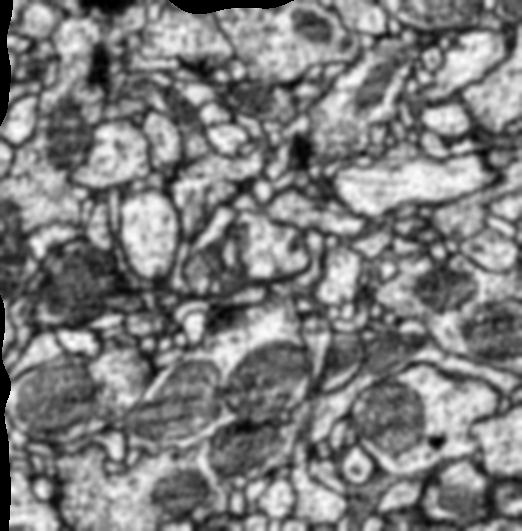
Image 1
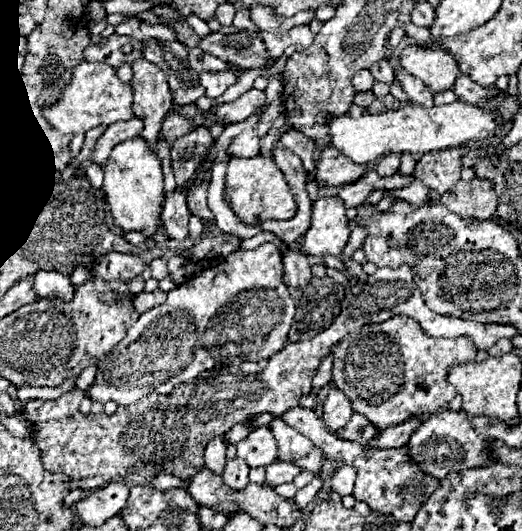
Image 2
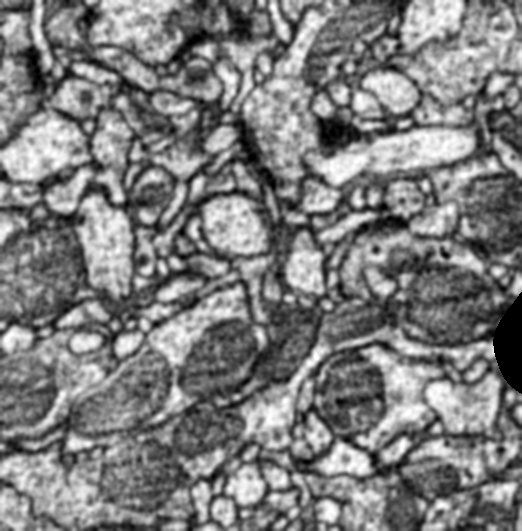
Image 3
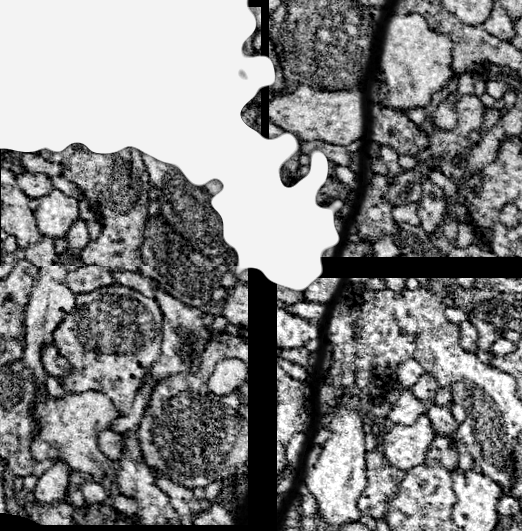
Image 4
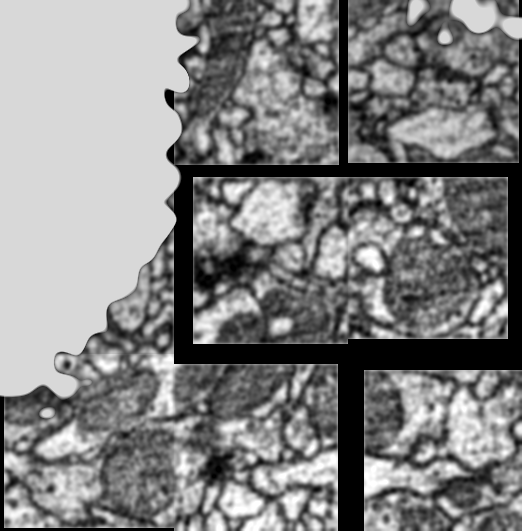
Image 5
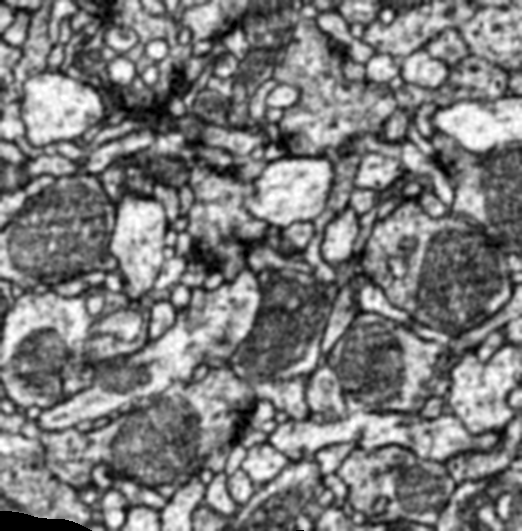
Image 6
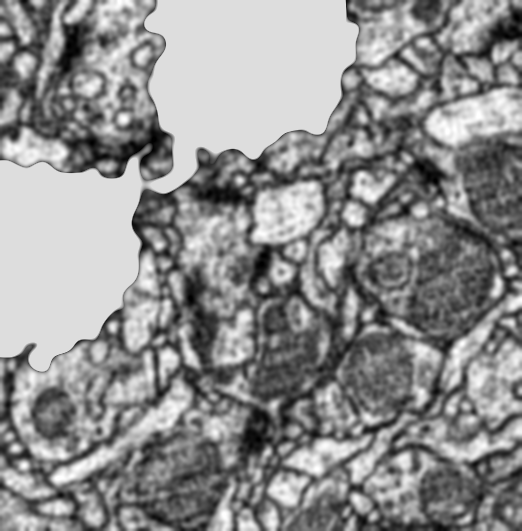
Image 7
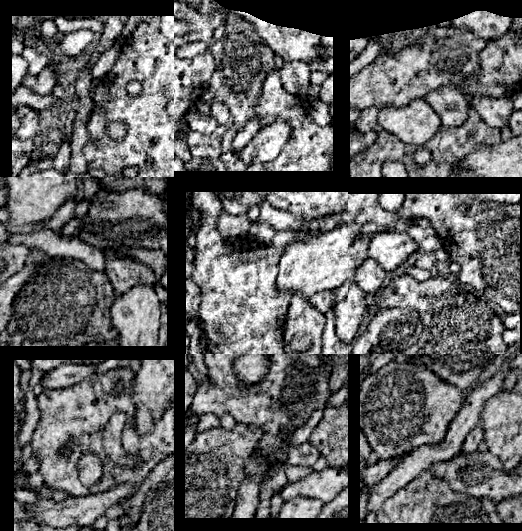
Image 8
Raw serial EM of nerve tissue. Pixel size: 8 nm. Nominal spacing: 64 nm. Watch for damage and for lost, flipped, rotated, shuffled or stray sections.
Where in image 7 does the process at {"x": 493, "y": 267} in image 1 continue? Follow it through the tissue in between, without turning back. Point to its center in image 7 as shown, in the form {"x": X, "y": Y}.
{"x": 419, "y": 210}

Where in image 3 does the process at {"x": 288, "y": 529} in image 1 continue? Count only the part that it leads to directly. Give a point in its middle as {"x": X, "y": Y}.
{"x": 280, "y": 502}

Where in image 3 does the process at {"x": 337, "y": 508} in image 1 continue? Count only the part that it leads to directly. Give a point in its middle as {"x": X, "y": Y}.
{"x": 278, "y": 479}

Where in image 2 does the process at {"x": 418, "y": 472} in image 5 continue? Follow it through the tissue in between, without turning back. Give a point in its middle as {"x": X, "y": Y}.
{"x": 359, "y": 431}

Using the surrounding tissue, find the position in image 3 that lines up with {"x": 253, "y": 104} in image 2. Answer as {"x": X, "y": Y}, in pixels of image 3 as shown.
{"x": 215, "y": 140}

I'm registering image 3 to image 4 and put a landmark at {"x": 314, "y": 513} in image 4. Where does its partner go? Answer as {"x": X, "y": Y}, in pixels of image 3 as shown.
{"x": 482, "y": 161}

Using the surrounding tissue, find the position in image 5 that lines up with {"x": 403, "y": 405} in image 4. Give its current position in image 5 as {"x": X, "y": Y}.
{"x": 354, "y": 87}

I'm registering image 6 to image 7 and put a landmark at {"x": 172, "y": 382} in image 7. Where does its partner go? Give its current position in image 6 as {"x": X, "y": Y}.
{"x": 164, "y": 344}

